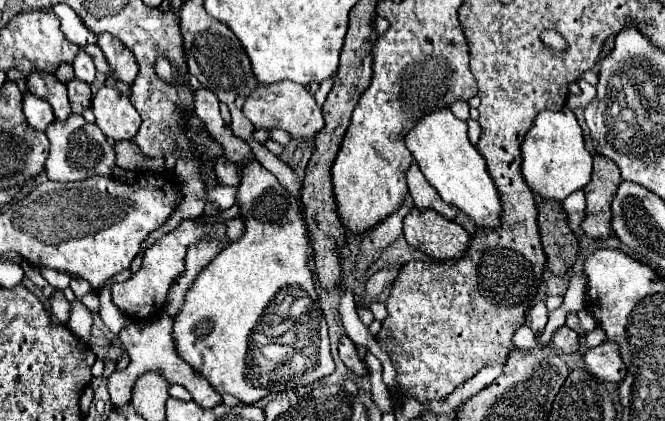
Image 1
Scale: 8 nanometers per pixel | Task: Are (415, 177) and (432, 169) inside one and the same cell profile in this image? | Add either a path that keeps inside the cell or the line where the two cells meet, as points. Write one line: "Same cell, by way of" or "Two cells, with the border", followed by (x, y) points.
Two cells, with the border (414, 162), (420, 167), (426, 180), (436, 188), (441, 199), (448, 204), (452, 204), (452, 206), (456, 206), (459, 211)

